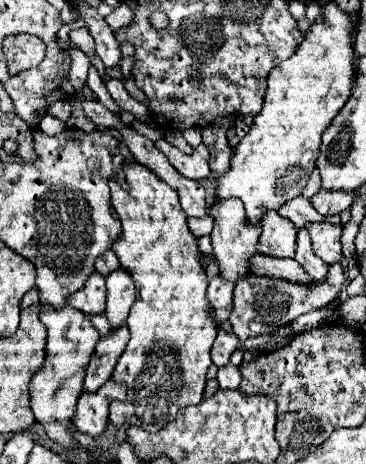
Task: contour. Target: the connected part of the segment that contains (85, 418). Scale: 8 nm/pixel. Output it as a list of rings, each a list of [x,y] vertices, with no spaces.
[[[109,378],[95,392],[83,390],[77,400],[77,412],[73,418],[75,428],[79,432],[97,438],[107,426],[111,400],[123,400],[125,396],[127,396],[127,386],[123,382],[115,382],[113,378]]]

